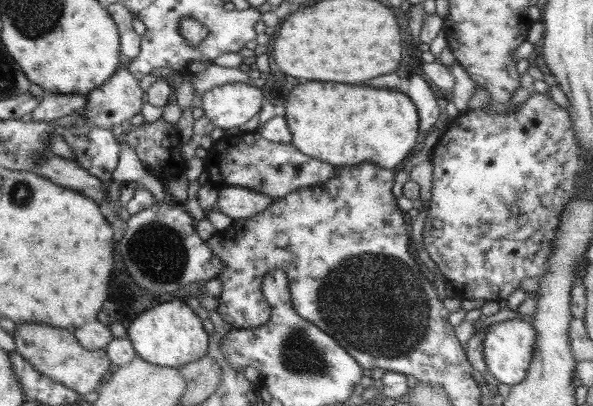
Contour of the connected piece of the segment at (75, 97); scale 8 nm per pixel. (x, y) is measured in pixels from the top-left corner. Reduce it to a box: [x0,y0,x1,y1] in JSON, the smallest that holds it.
[31,92,86,121]

